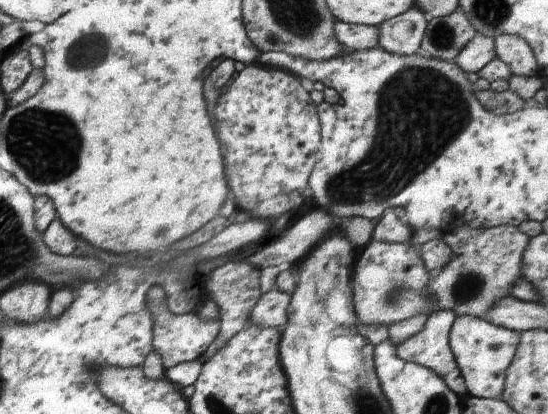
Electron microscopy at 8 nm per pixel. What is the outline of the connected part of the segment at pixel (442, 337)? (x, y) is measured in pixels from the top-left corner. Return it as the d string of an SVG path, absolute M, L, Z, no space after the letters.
M436 310L428 314L425 326L419 331L419 334L415 334L415 336L405 340L401 346L398 346L396 353L405 362L413 362L413 364L424 366L433 371L439 378L445 381L447 388L453 394L463 398L469 393L449 346L449 332L451 332L451 326L453 326L456 317L455 312L451 312L451 310Z

